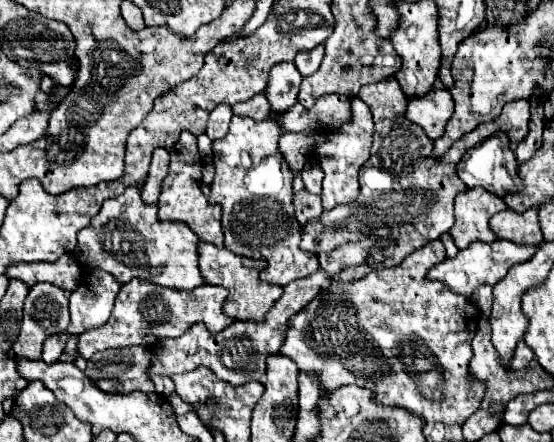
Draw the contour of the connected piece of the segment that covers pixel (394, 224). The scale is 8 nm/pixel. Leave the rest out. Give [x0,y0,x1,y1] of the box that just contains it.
[301,78,531,270]

